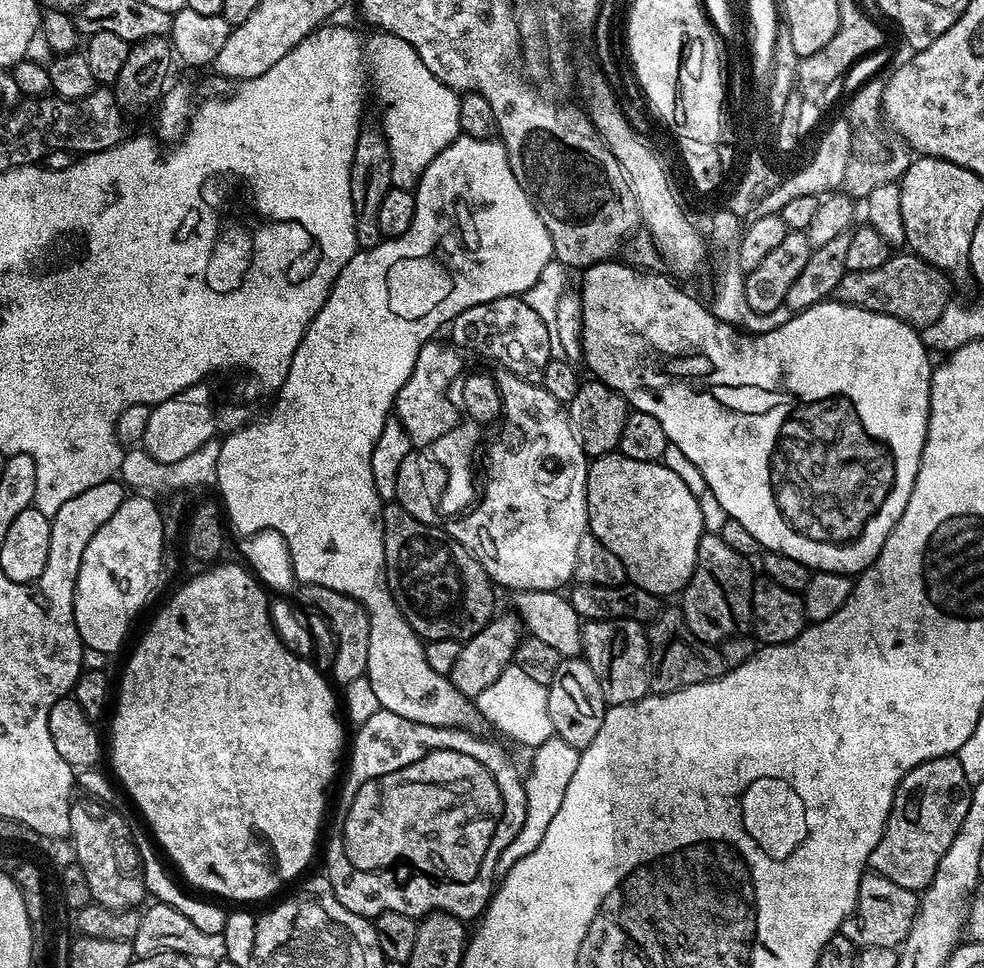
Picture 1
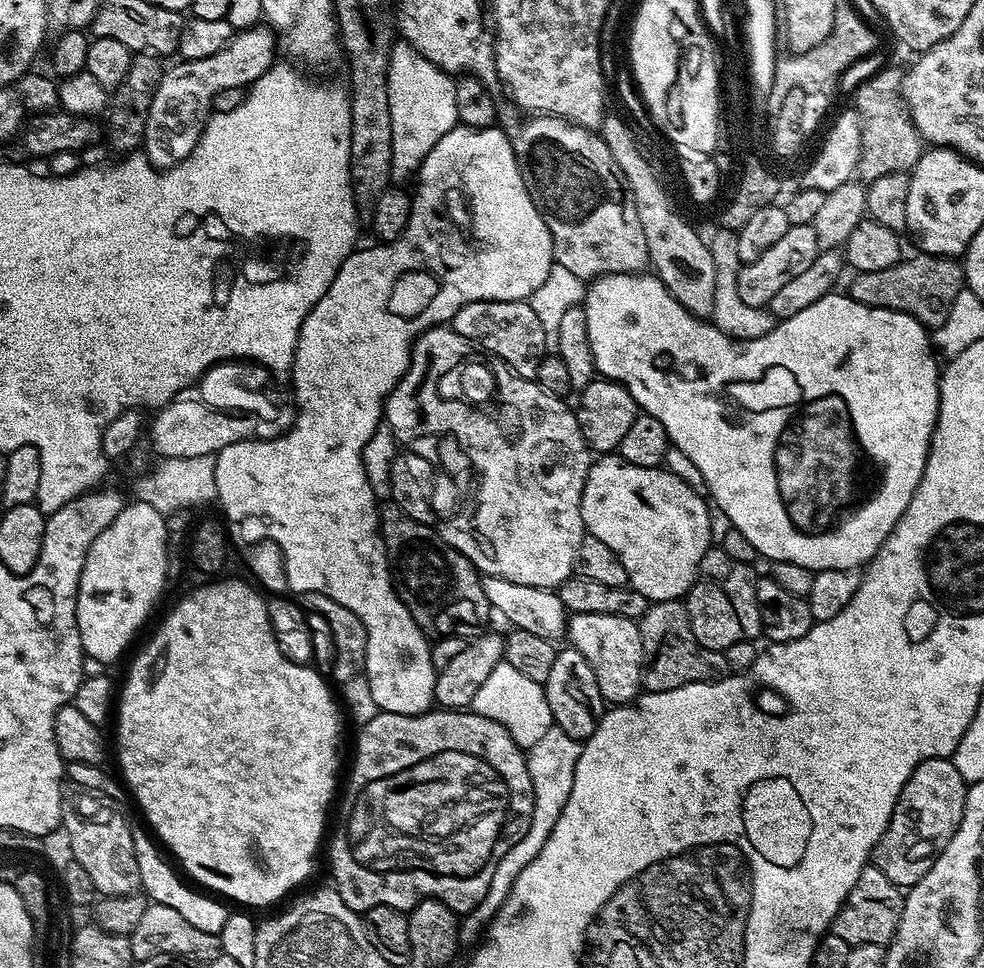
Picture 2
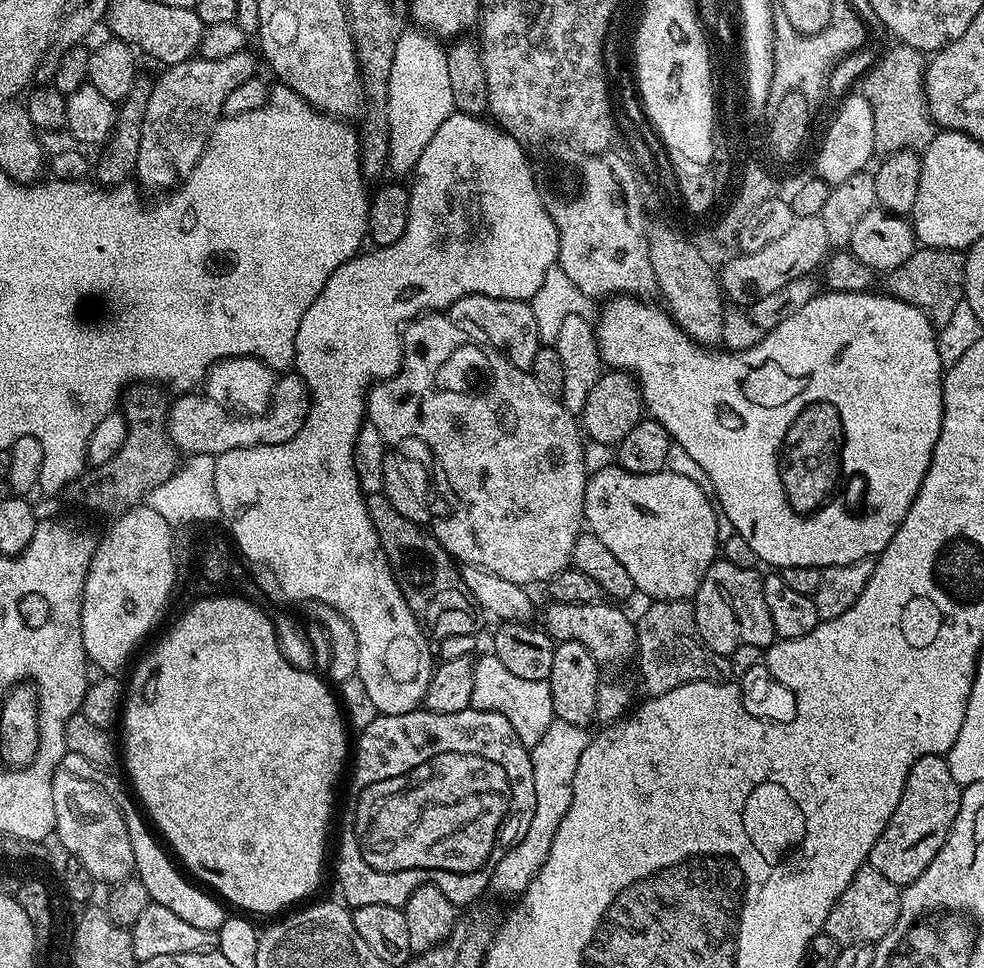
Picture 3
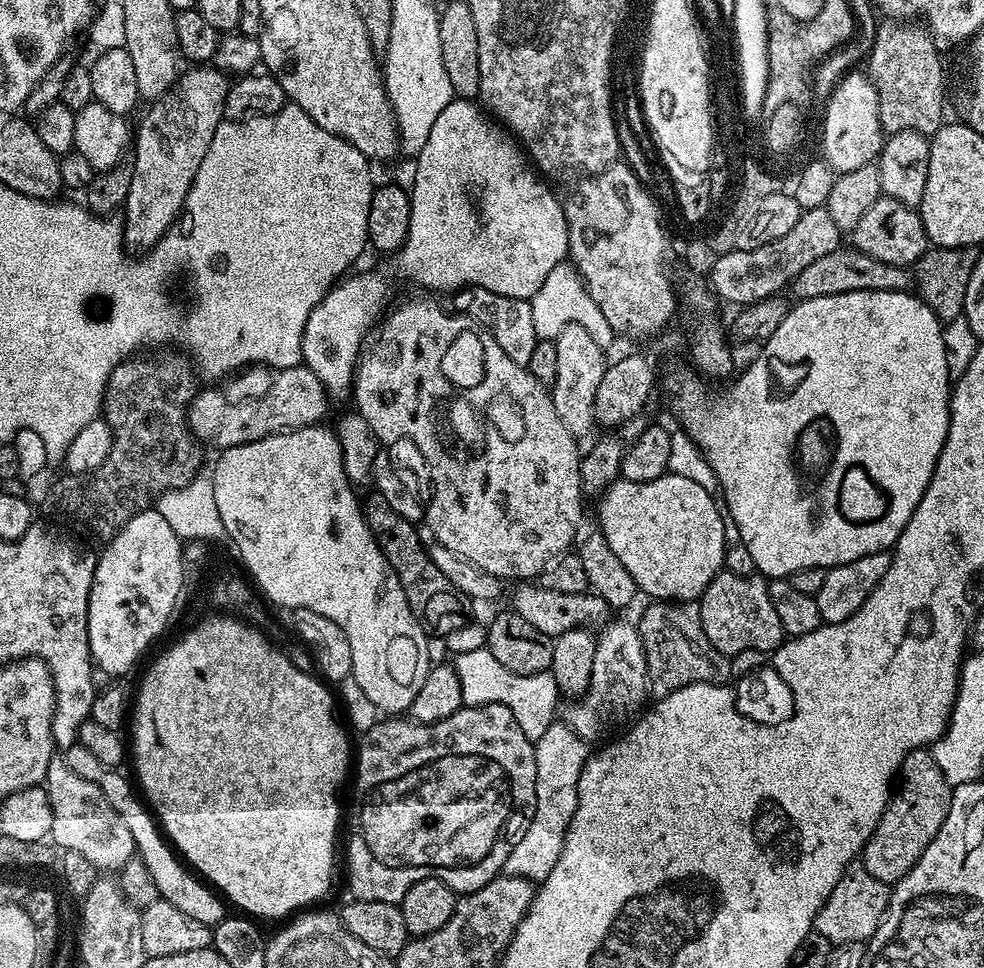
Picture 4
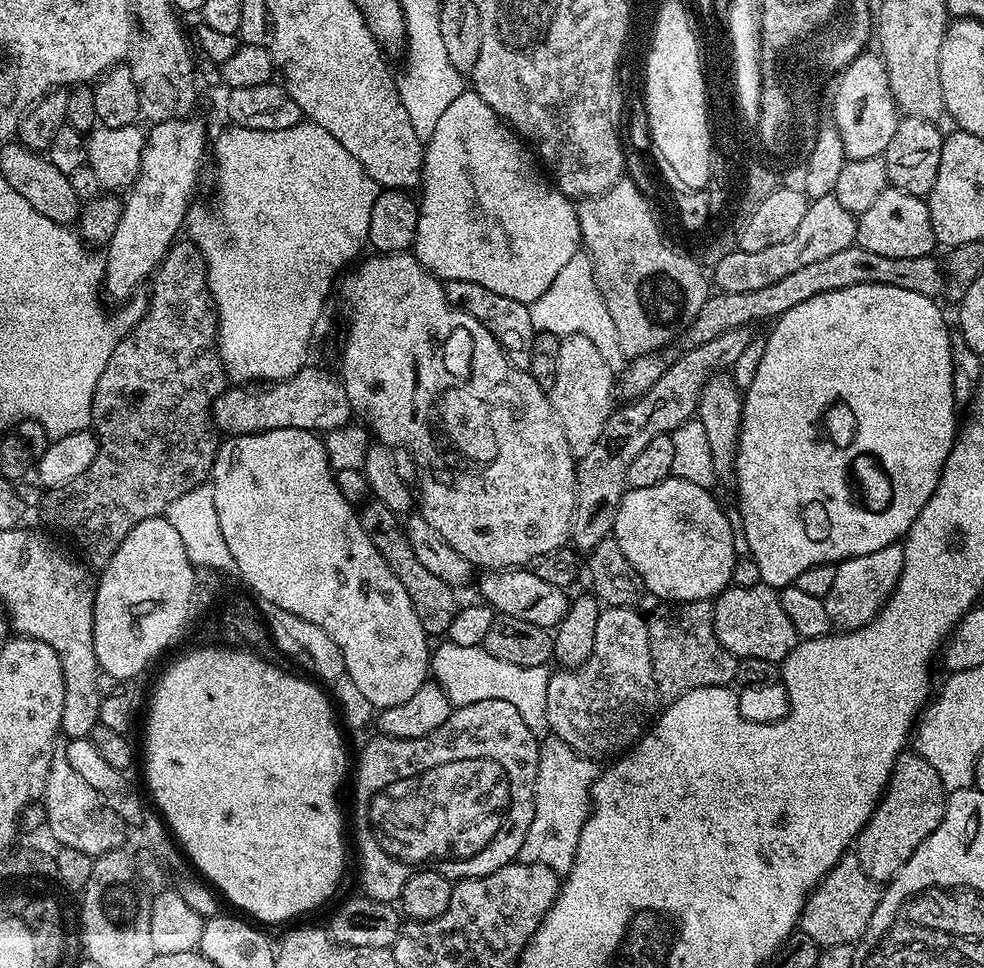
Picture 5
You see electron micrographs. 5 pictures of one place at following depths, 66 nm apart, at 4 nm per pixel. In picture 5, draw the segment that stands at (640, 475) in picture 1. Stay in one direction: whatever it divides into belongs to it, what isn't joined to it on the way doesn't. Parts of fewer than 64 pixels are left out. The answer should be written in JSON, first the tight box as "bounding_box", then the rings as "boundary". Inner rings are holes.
{"bounding_box":[612,478,738,602],"boundary":[[[669,478],[658,482],[658,486],[628,488],[624,493],[624,497],[620,499],[618,514],[614,518],[614,526],[612,527],[612,536],[618,542],[618,546],[622,546],[622,554],[626,554],[626,558],[630,561],[630,566],[634,566],[634,570],[638,570],[638,574],[642,578],[645,589],[647,589],[651,595],[653,592],[653,594],[660,599],[657,601],[683,602],[686,600],[712,600],[732,584],[734,566],[738,559],[738,551],[736,552],[736,540],[738,544],[738,536],[737,533],[736,536],[732,533],[732,524],[728,521],[727,514],[720,509],[719,502],[716,501],[712,495],[713,493],[709,491],[709,489],[703,488],[702,486],[694,486],[694,482]]]}

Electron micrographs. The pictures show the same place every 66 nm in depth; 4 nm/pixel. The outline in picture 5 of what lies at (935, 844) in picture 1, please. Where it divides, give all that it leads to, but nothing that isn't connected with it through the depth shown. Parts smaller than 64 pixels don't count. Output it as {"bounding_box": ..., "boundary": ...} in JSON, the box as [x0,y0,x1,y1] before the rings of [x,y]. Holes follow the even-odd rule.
{"bounding_box":[854,750,946,882],"boundary":[[[905,750],[892,767],[888,787],[880,798],[879,806],[868,819],[868,825],[856,836],[854,854],[862,862],[862,870],[877,882],[887,882],[906,866],[910,854],[938,830],[944,817],[946,789],[938,770],[926,762],[915,750]]]}

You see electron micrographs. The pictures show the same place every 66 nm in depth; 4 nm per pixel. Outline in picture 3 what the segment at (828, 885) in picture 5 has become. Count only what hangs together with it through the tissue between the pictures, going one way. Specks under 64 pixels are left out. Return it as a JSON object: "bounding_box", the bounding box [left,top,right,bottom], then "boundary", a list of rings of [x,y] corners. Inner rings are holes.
{"bounding_box":[824,862,901,946],"boundary":[[[865,862],[858,874],[854,874],[850,886],[846,886],[842,898],[834,902],[824,923],[824,932],[841,946],[880,940],[892,929],[894,922],[898,922],[900,894],[901,889],[894,882],[890,882],[890,878],[882,878],[882,874],[878,874],[878,870],[874,870],[871,863]]]}

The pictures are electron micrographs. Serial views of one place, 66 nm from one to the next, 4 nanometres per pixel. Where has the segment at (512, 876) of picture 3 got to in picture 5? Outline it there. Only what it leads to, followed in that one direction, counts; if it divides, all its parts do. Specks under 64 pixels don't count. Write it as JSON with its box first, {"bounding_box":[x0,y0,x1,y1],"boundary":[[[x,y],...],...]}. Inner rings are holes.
{"bounding_box":[519,734,600,874],"boundary":[[[550,734],[541,741],[538,774],[535,776],[534,818],[519,847],[519,863],[546,865],[558,874],[571,871],[582,826],[591,812],[592,787],[600,773],[595,764],[593,759],[577,754],[556,736]]]}

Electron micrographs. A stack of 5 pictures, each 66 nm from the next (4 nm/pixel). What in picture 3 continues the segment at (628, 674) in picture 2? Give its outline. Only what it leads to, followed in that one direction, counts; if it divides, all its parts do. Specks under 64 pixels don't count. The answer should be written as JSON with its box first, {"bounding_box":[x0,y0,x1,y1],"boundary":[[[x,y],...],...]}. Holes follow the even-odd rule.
{"bounding_box":[542,602,636,664],"boundary":[[[597,602],[594,604],[558,604],[547,605],[544,612],[542,627],[549,636],[557,641],[577,640],[594,654],[597,664],[622,664],[632,660],[636,655],[636,625],[633,617],[623,612],[623,607],[612,602]],[[608,603],[608,604],[604,604]],[[616,607],[616,608],[615,608]]]}

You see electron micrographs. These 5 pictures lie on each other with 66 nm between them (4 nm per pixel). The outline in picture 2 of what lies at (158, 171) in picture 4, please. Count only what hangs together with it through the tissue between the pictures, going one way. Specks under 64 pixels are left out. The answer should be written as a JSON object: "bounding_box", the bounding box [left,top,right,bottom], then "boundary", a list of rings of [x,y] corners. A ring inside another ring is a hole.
{"bounding_box":[142,26,278,170],"boundary":[[[267,26],[245,28],[237,31],[230,43],[222,50],[218,50],[218,54],[210,54],[210,58],[201,60],[181,59],[180,64],[174,65],[173,68],[169,67],[162,82],[158,82],[154,102],[150,102],[150,114],[146,118],[142,151],[148,161],[161,170],[181,164],[194,150],[205,124],[208,123],[209,115],[213,111],[212,99],[222,90],[251,86],[255,80],[262,78],[262,74],[266,74],[266,70],[272,67],[274,63],[272,51],[277,51],[277,48],[278,36],[273,29]]]}

